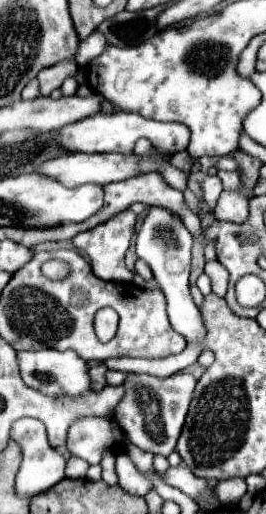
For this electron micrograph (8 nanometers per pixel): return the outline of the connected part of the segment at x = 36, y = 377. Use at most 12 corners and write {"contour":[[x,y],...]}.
{"contour":[[21,351],[23,381],[51,397],[91,391],[75,351]]}

